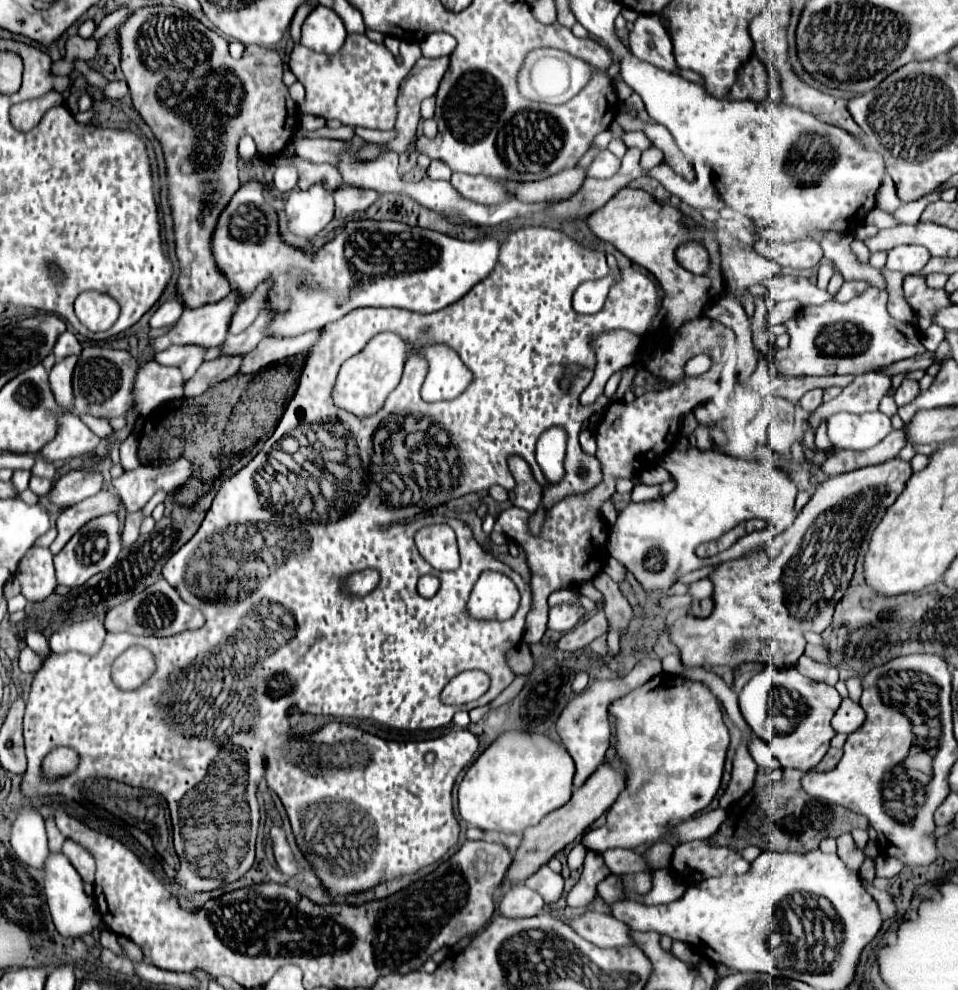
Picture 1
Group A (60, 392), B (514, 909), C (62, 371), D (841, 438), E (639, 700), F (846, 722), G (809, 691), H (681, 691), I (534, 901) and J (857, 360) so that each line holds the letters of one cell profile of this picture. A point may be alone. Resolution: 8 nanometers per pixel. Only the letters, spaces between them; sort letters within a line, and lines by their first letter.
A C
B I
D
E H
F
G
J

